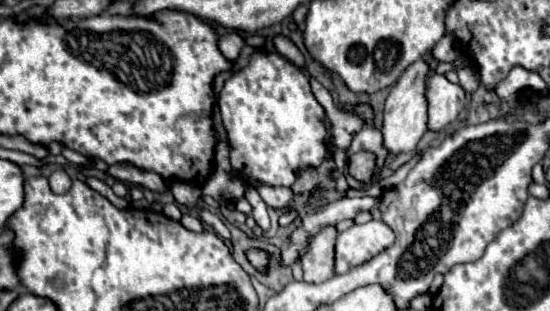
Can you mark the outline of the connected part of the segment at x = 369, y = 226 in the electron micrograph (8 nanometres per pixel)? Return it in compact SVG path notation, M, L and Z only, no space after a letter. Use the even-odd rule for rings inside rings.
M383 221L353 225L339 233L335 245L335 271L347 273L353 265L361 265L387 249L395 241L393 231Z

